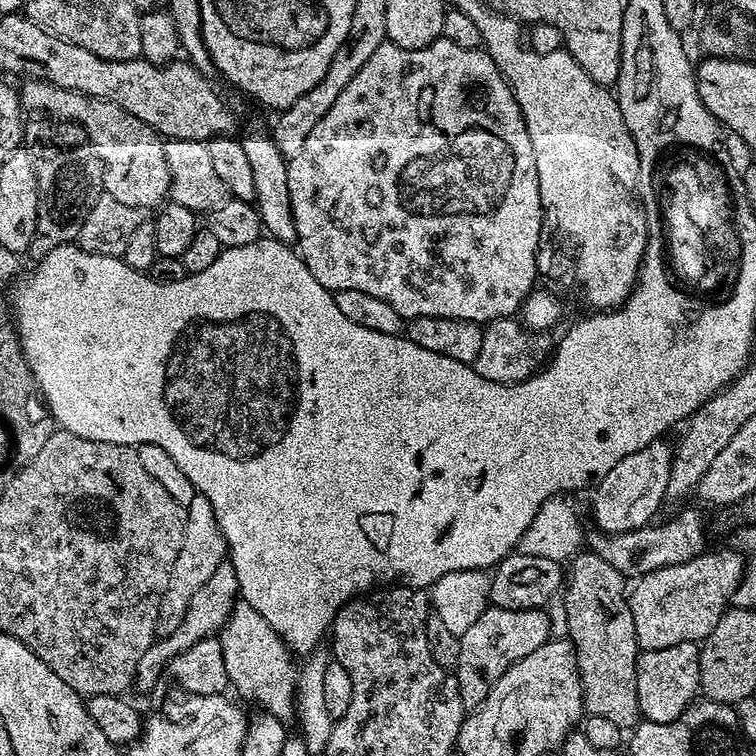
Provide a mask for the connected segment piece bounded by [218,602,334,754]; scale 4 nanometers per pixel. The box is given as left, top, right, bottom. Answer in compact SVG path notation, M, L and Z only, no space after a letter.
M243 602L237 603L232 609L232 614L224 627L218 633L218 639L222 646L222 659L226 662L226 674L228 675L229 685L234 689L237 697L245 696L246 699L256 699L261 709L281 718L288 718L292 712L292 699L297 696L303 701L300 706L300 728L302 738L306 742L309 753L323 753L326 742L332 733L333 718L330 714L326 714L326 706L322 699L322 674L324 673L325 657L320 654L313 655L312 660L300 672L300 686L296 692L296 664L293 653L287 644L283 643L275 630L266 622L266 618L262 618L262 614L258 614L258 610L254 610L254 606Z

